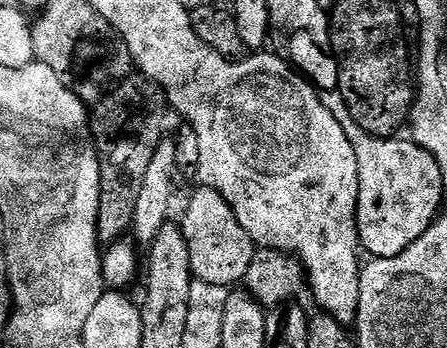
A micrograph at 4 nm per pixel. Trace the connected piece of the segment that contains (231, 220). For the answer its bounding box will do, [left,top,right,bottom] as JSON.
[179,187,255,287]

